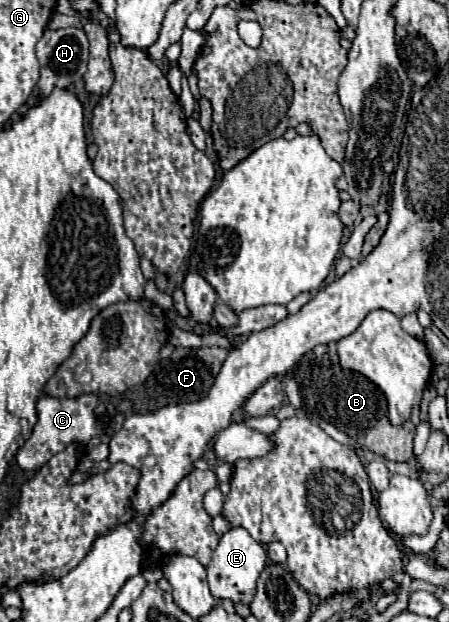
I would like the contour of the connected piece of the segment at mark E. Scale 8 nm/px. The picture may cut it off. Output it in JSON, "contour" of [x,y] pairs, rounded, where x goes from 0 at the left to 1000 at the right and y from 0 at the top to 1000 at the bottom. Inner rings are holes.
{"contour":[[[539,847],[512,850],[490,863],[486,879],[472,889],[468,908],[459,912],[463,941],[477,963],[512,963],[521,973],[543,969],[552,973],[570,953],[570,931],[592,908],[592,886],[579,873],[570,873],[557,857]]]}

